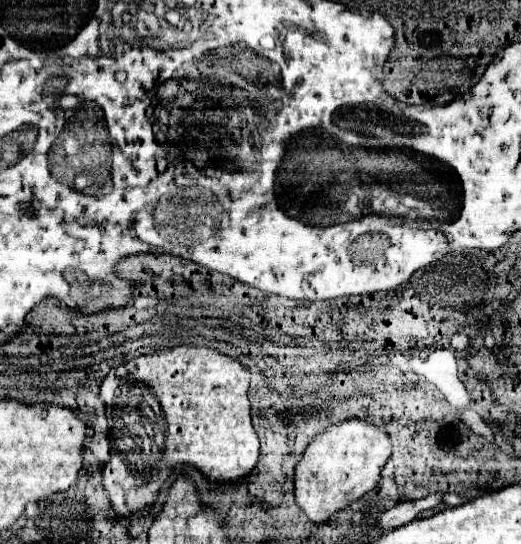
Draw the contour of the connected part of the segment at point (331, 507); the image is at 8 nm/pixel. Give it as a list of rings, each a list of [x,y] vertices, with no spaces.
[[[345,420],[327,428],[321,438],[313,438],[295,470],[295,502],[313,524],[323,524],[335,512],[373,492],[381,480],[381,470],[391,456],[391,442],[385,428],[371,422]]]

